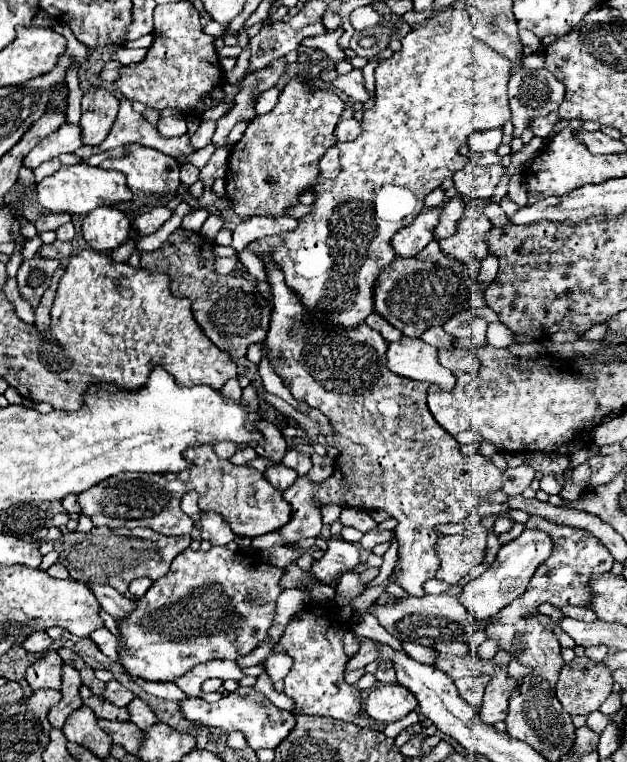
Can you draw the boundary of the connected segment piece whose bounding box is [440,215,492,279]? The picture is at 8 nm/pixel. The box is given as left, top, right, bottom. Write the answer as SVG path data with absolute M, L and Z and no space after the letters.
M486 215L478 219L460 219L458 231L440 243L440 249L446 257L466 265L472 279L480 275L480 263L488 257L484 233L490 231L492 223Z

